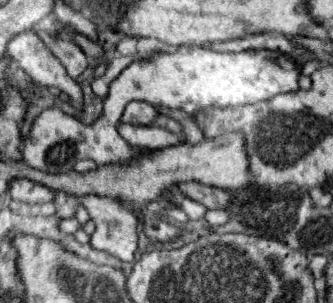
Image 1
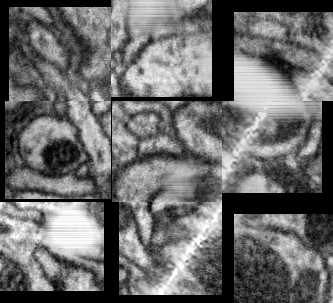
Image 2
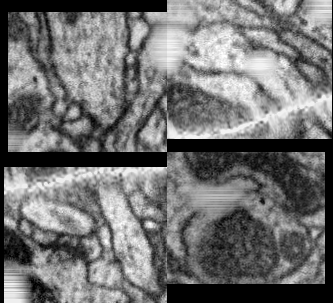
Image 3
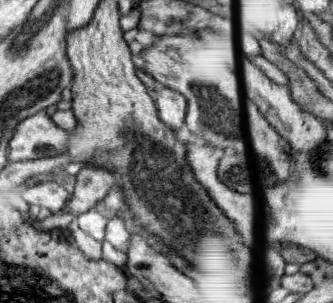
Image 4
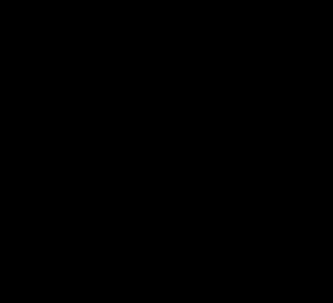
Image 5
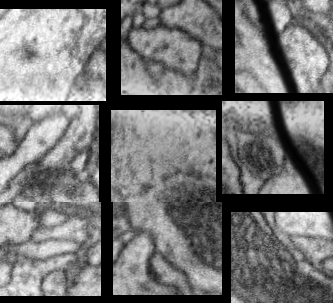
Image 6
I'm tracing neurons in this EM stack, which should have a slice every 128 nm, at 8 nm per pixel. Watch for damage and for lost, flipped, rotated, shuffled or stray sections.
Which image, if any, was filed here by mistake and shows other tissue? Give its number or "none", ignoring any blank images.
none

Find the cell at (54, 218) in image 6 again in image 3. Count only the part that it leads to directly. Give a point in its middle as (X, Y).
(90, 246)

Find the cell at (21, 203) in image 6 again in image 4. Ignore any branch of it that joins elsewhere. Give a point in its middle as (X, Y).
(52, 196)

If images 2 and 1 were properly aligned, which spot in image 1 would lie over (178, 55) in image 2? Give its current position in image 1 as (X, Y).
(187, 52)

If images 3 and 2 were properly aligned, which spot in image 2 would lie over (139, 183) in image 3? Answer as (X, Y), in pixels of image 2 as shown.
(126, 178)

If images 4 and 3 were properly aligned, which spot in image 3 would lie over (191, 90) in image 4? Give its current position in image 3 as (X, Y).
(167, 82)

